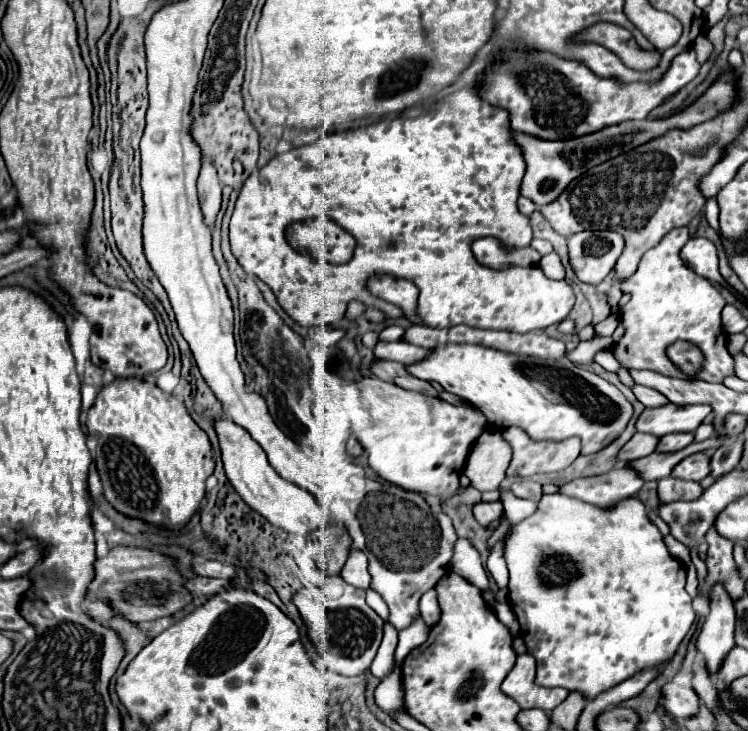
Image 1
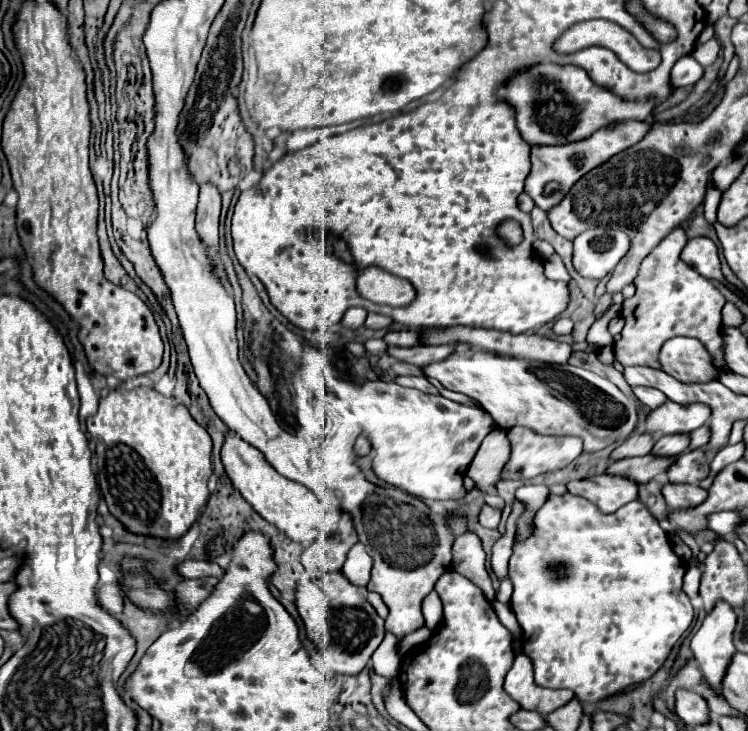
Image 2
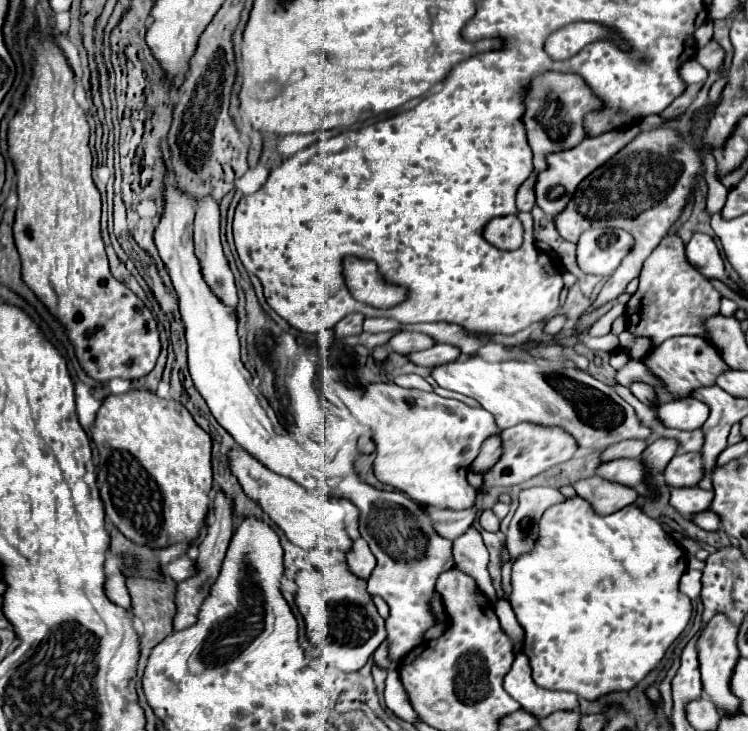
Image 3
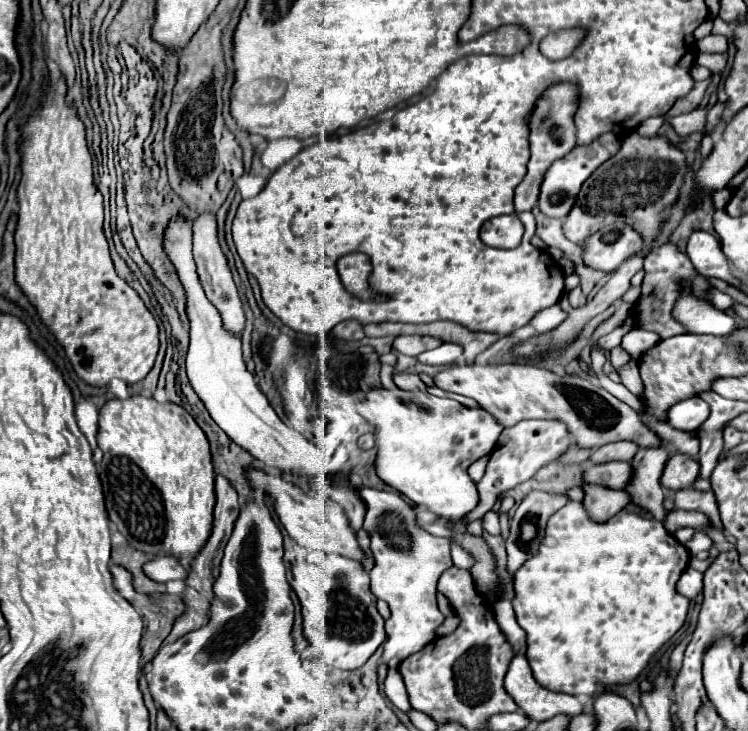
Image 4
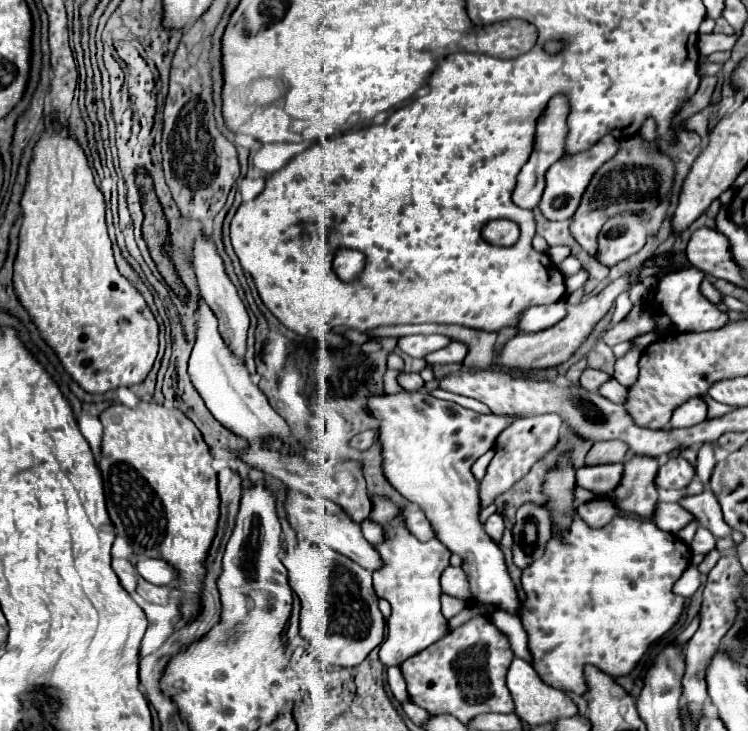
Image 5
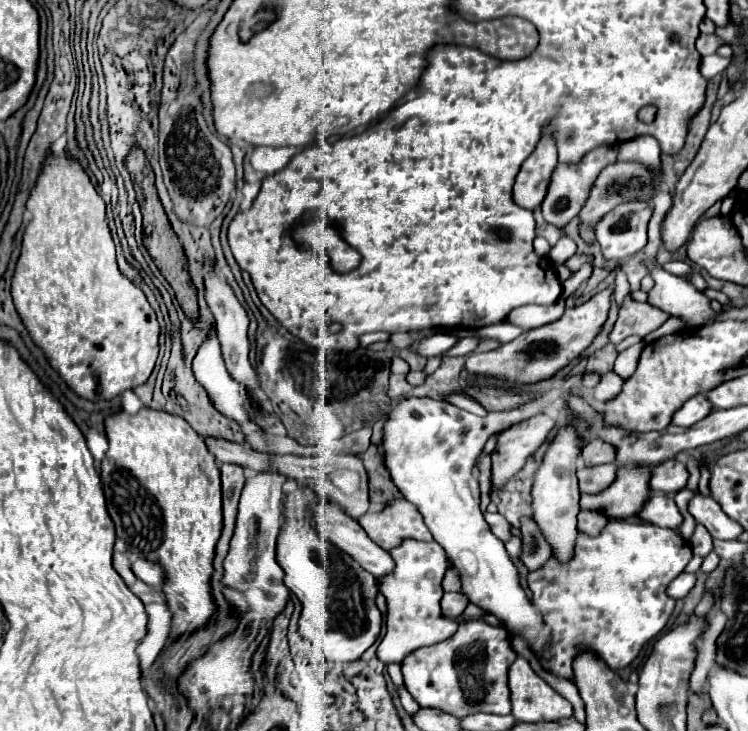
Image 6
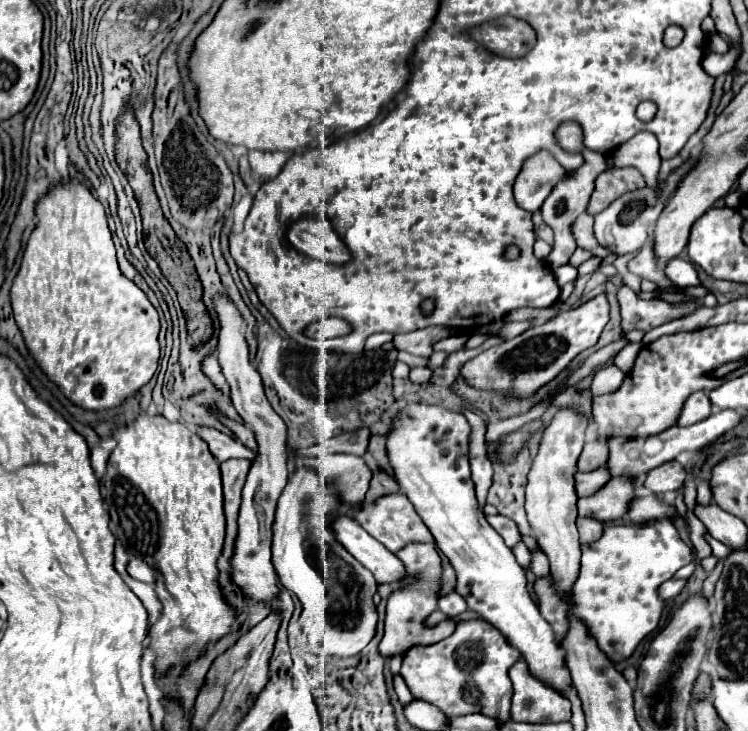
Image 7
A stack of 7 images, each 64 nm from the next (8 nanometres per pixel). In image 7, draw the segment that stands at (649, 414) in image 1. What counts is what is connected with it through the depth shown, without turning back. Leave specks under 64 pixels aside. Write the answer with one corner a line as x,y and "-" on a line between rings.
696,392
692,394
686,402
684,402
684,408
678,416
678,422
680,426
688,426
688,424
696,424
704,418
710,416
710,400
708,400
708,394
706,392

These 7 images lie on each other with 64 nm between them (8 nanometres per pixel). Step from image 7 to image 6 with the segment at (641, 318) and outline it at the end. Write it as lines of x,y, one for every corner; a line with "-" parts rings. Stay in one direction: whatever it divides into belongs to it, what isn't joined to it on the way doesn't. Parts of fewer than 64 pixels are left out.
630,296
624,300
624,306
620,308
620,316
610,332
610,342
618,344
628,336
640,336
654,332
660,328
670,316
666,312
660,312
660,308
652,308
650,304
634,302

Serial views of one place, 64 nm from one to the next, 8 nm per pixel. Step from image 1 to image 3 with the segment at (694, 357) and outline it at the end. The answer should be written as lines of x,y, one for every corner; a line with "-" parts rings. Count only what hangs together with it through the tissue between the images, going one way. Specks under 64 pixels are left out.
674,336
668,338
666,342
662,342
646,360
646,366
656,372
656,376
660,376
662,380
668,382
668,388
656,388
658,394
658,404
664,404
668,400
678,400
688,396
688,392
700,388
700,386
708,386
712,382
716,382
716,378
728,370
728,366
724,364
724,360
720,360
720,354
716,352
716,348
698,336

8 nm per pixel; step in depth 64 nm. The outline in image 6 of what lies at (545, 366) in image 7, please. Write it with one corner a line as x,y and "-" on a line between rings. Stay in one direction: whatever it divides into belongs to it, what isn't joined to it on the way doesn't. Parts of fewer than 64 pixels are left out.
612,286
604,288
602,292
592,296
588,302
566,308
564,316
552,324
546,324
534,330
526,330
524,334
520,334
512,342
502,344
496,350
470,354
466,358
466,370
472,374
488,374
488,376
496,376
496,378
504,378
504,380
520,382
520,384
534,384
538,380
554,376
570,360
580,356
580,352
586,350
590,342
596,338
596,334
600,332
602,324
608,318
612,292
614,292

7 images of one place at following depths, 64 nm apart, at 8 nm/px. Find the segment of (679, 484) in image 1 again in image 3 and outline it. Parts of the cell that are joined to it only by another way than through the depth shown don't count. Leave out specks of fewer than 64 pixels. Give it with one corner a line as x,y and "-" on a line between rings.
692,486
692,488
670,488
670,504
682,516
708,510
710,502
712,502
712,492
706,492
706,490
698,488
698,486

